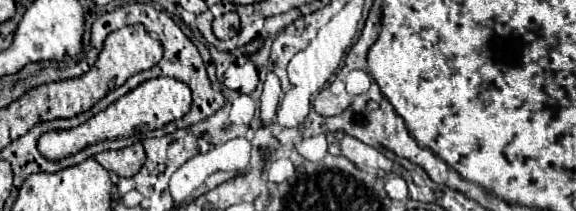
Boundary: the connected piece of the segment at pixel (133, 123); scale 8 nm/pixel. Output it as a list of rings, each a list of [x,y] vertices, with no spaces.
[[[176,78],[146,80],[146,82],[138,84],[134,90],[130,90],[128,94],[124,94],[122,98],[118,98],[116,102],[112,102],[106,110],[102,110],[96,116],[92,116],[90,120],[86,120],[84,124],[70,128],[70,130],[44,132],[38,138],[38,150],[48,160],[60,160],[60,158],[80,152],[84,146],[96,144],[106,138],[114,140],[114,138],[124,138],[124,136],[130,136],[136,132],[150,132],[150,130],[162,128],[164,124],[182,118],[190,110],[190,104],[192,104],[192,94],[184,82],[180,82]]]

